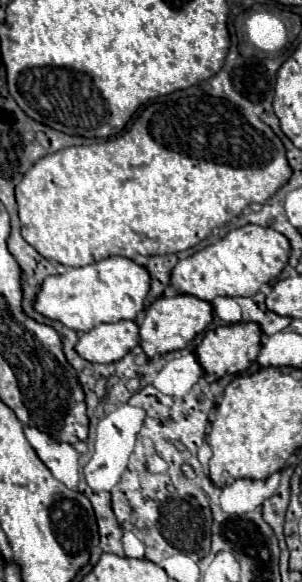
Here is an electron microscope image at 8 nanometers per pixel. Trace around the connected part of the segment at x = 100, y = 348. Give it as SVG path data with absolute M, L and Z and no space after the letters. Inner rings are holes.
M121 320L85 332L75 350L89 362L117 362L135 346L139 346L139 326L133 320Z

